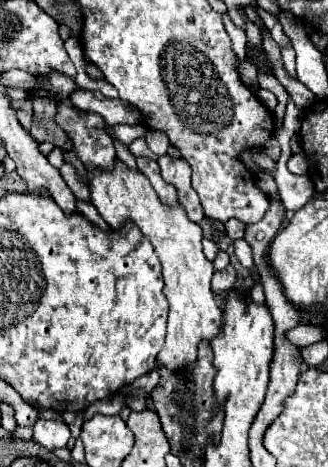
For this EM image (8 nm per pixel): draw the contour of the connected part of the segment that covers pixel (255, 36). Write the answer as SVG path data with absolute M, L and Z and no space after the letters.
M248 21L248 25L246 25L246 35L248 35L248 47L256 47L256 45L260 45L260 41L262 41L262 33L260 33L260 29L258 29L252 21Z

